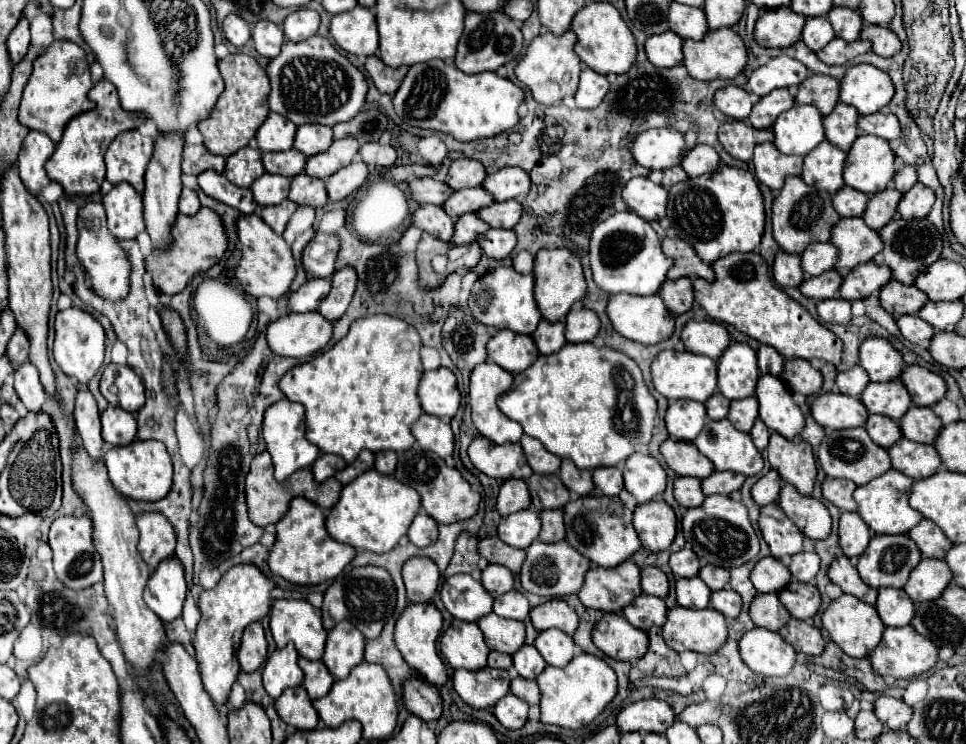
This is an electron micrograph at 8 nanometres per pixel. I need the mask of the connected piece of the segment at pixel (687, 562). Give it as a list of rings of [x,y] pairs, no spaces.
[[[681,549],[677,553],[671,553],[671,559],[669,559],[669,567],[673,571],[673,575],[679,579],[679,577],[695,577],[699,573],[699,557],[689,549]]]

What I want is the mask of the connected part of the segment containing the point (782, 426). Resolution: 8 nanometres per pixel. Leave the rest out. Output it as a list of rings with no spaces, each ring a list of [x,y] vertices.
[[[761,375],[755,385],[755,397],[759,401],[759,419],[771,431],[787,439],[795,439],[801,433],[805,427],[803,413],[779,377]]]

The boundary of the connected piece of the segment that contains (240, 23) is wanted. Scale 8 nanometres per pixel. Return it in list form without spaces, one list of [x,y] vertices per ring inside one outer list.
[[[235,13],[223,19],[223,33],[225,39],[235,47],[243,47],[251,39],[251,29],[247,21],[243,21],[243,17],[235,17]]]

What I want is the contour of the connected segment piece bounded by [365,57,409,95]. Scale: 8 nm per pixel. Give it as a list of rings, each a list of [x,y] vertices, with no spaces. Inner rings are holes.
[[[367,57],[365,69],[367,69],[367,75],[371,77],[371,81],[375,83],[375,87],[379,89],[379,93],[389,93],[389,95],[393,95],[399,89],[405,73],[409,71],[409,67],[391,69],[391,67],[383,65],[383,61],[379,57]]]

